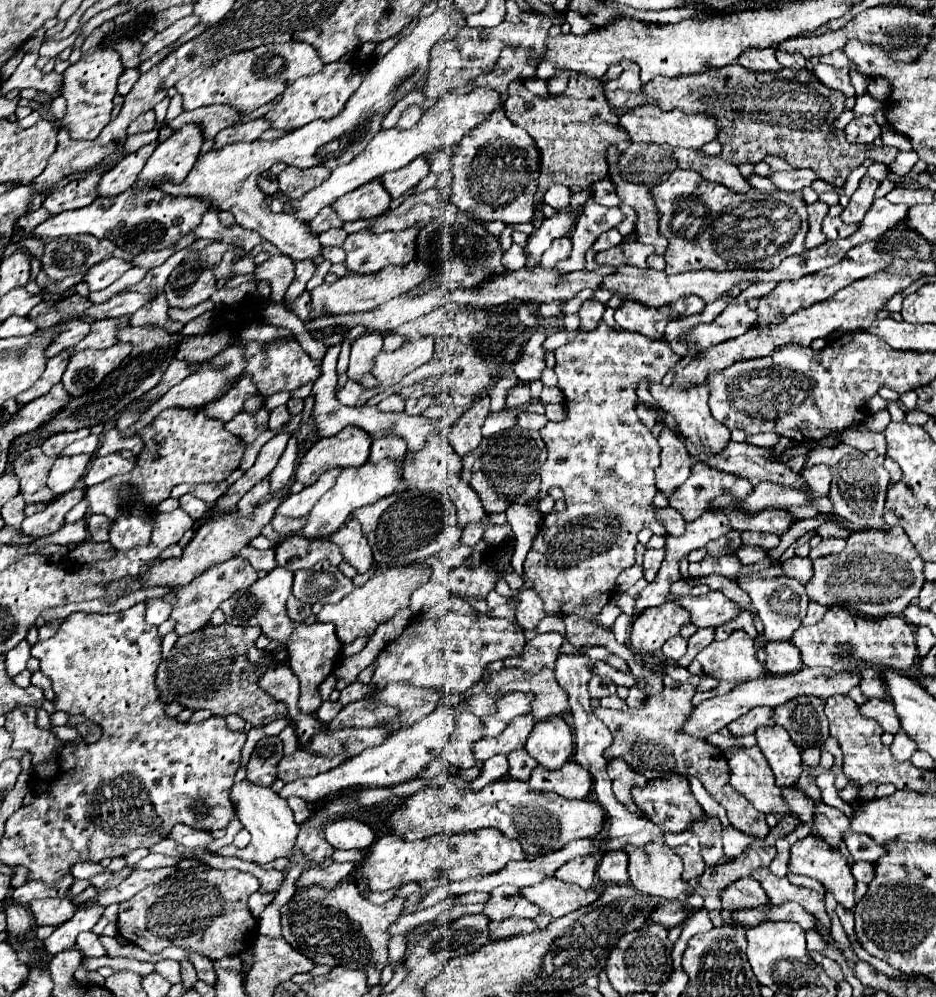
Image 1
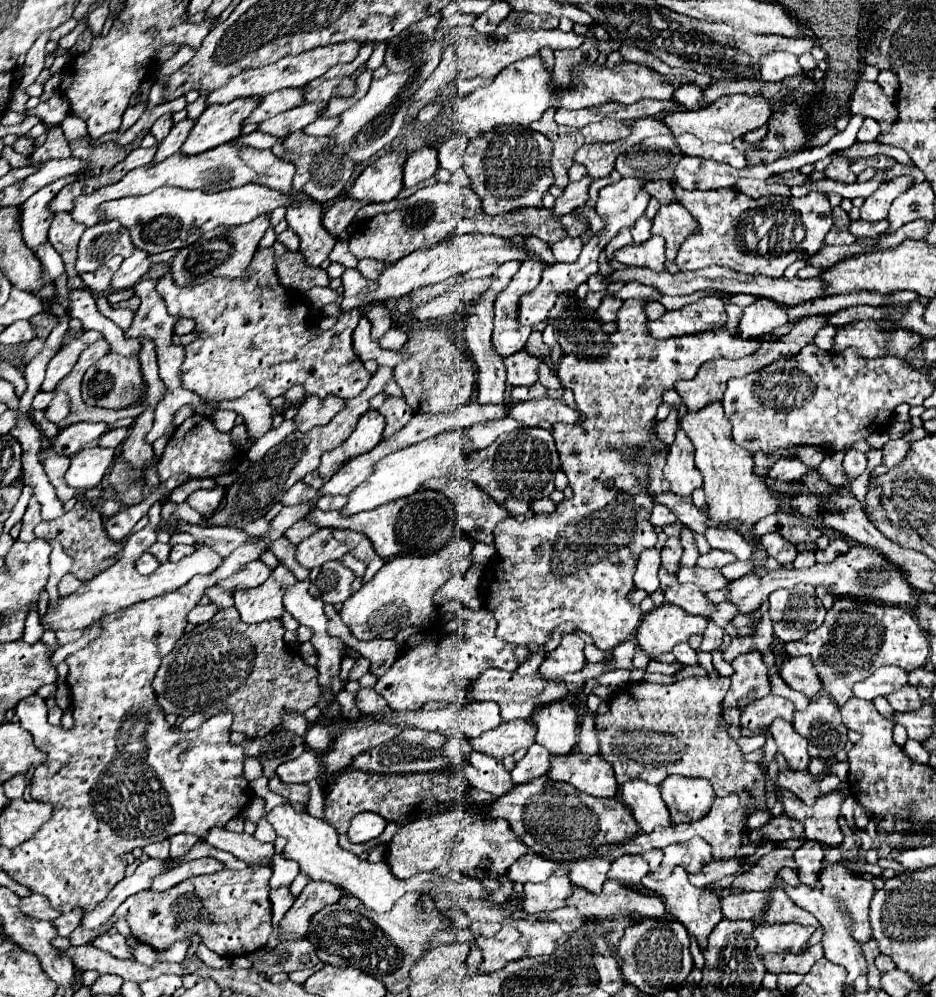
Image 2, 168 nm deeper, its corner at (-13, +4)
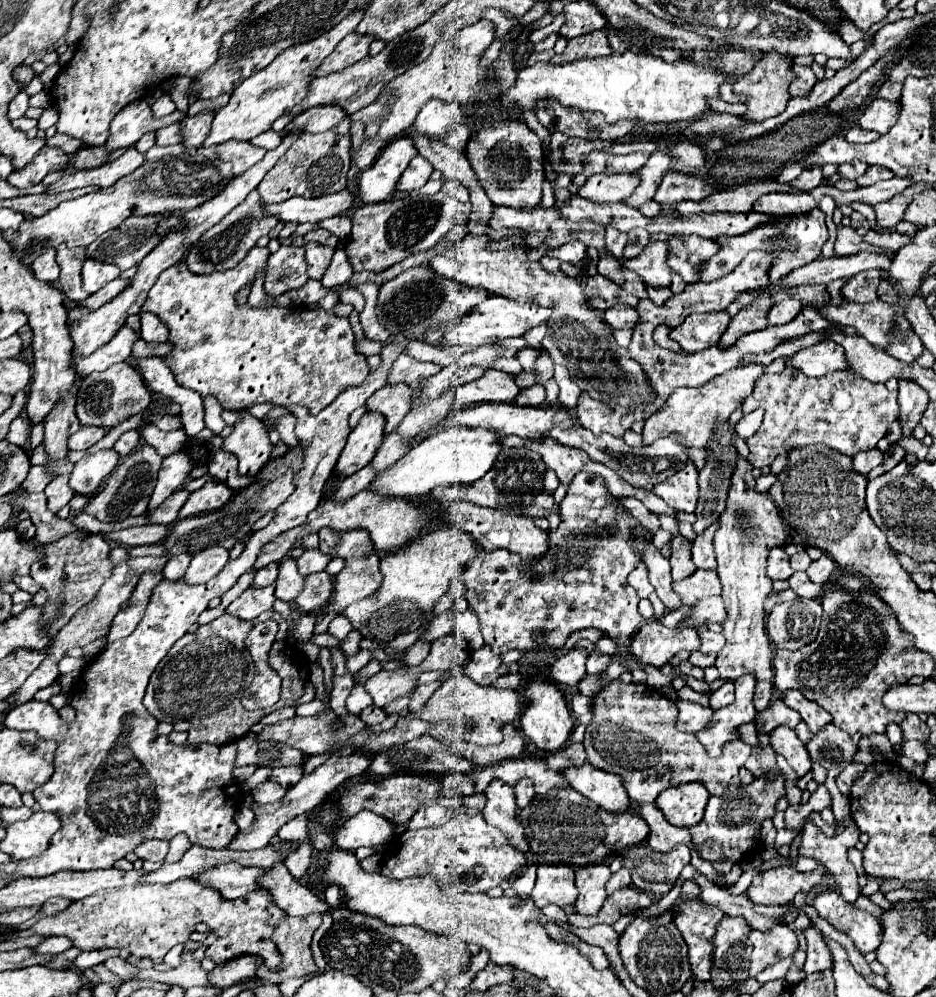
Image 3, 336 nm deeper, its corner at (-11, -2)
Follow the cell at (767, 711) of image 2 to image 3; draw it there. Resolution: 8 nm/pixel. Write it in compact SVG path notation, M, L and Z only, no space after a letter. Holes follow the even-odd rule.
M782 699L772 701L770 709L766 709L766 713L762 713L762 729L766 733L770 733L778 725L786 725L786 727L794 729L800 721L802 719L798 717L798 713L794 709L790 709Z

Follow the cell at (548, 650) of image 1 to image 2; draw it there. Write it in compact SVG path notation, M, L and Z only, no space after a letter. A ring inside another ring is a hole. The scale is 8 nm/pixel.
M576 633L562 635L560 645L546 653L538 673L544 677L562 677L566 673L576 673L586 665L584 659L584 643Z

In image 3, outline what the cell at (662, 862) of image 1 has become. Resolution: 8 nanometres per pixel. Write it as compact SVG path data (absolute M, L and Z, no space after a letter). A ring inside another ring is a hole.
M698 899L674 905L680 913L674 917L674 925L680 929L686 945L690 969L698 981L710 981L712 969L712 937L716 935L716 925L724 917L718 907L708 907Z

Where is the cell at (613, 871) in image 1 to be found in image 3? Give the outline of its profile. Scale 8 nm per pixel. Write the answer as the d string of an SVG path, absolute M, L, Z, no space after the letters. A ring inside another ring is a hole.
M620 869L618 873L614 873L610 877L610 881L606 883L606 893L612 893L616 889L622 889L622 887L628 887L630 885L630 871L628 869Z

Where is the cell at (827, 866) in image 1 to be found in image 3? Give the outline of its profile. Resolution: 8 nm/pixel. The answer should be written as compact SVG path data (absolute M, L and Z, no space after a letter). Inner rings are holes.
M824 891L816 895L814 907L818 915L826 919L834 929L850 935L862 955L878 949L882 941L882 909L868 897L860 895L860 899L854 903L846 903L842 901L840 893Z

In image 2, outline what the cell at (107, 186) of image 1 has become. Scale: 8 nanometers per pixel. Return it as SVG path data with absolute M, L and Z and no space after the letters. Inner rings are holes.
M184 119L184 121L176 123L176 125L170 129L170 133L158 143L158 151L156 151L156 155L154 155L154 159L152 159L150 165L160 163L160 161L168 159L170 155L174 155L174 153L182 147L184 139L188 137L188 131L192 129L192 123L194 123L192 119Z

